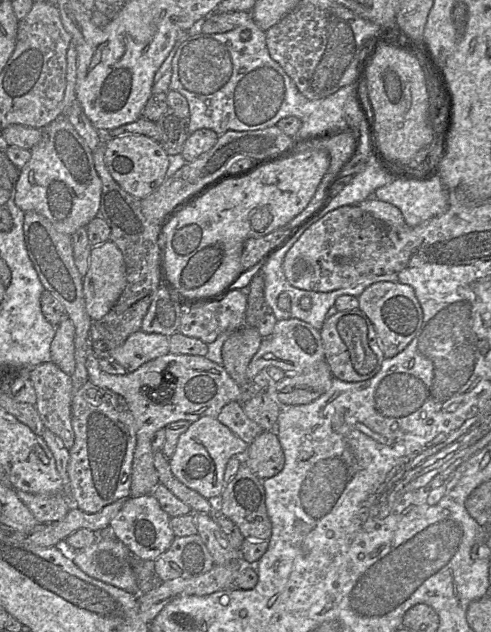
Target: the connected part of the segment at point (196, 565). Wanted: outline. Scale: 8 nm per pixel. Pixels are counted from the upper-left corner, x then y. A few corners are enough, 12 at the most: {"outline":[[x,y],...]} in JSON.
{"outline":[[198,534],[175,537],[154,562],[160,582],[214,566]]}

